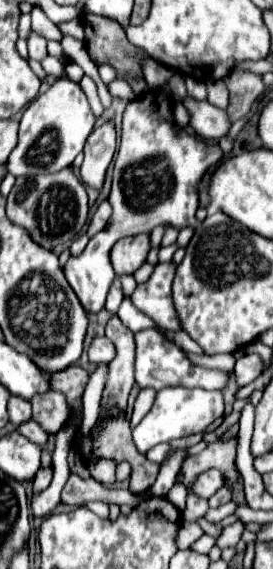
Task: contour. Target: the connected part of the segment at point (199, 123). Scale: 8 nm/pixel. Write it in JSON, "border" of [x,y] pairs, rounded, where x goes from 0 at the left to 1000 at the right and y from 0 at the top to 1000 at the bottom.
{"border":[[[681,167],[667,174],[674,188],[696,199],[696,220],[711,223],[711,230],[747,241],[747,244],[806,244],[813,237],[835,234],[842,227],[842,213],[828,209],[821,192],[799,192],[784,185],[769,185],[762,178],[725,178],[696,167]]]}

